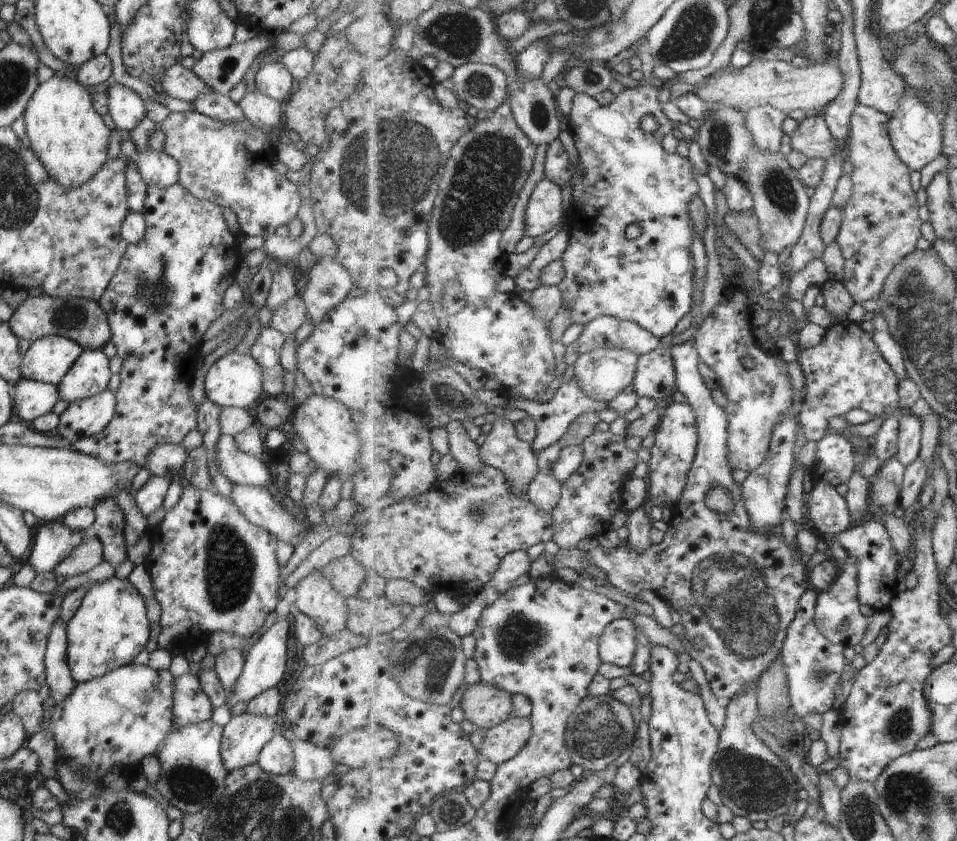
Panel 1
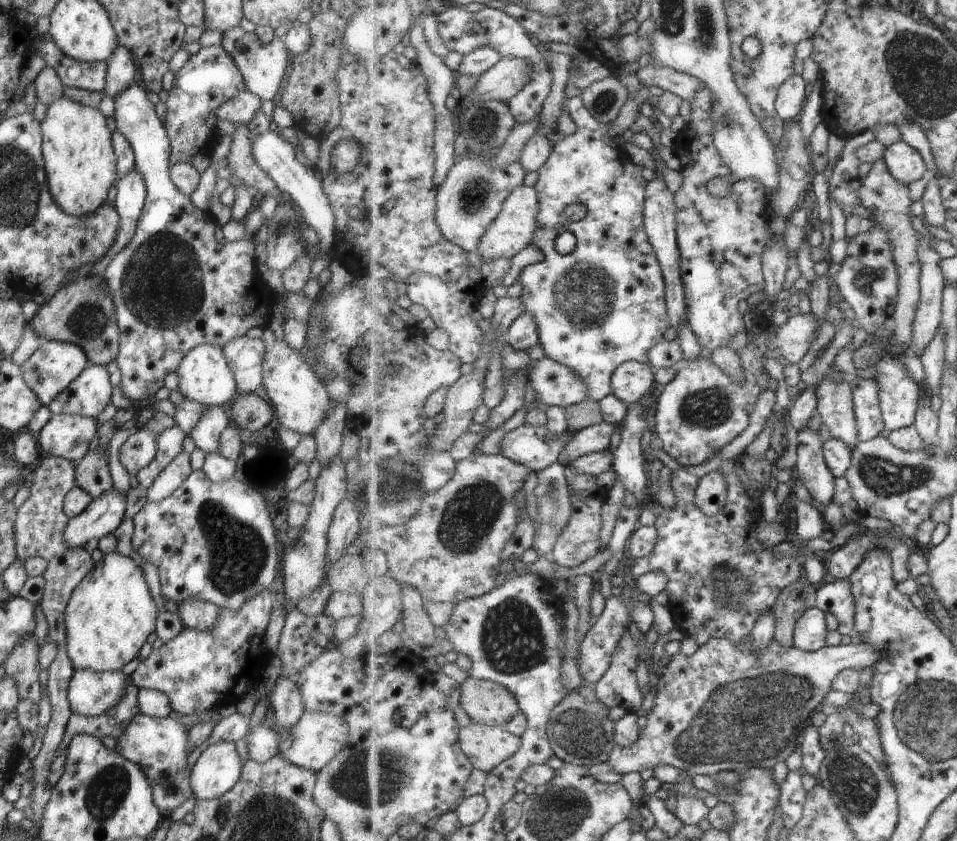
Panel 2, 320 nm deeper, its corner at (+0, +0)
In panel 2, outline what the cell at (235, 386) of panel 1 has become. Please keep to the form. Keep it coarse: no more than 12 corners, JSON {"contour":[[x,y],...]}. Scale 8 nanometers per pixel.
{"contour":[[193,346],[174,373],[180,398],[214,407],[235,397],[220,347]]}

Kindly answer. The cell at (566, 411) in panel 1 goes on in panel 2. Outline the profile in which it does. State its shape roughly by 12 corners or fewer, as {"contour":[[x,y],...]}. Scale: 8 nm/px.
{"contour":[[473,452],[405,526],[364,525],[390,574],[455,607],[496,587],[530,471]]}

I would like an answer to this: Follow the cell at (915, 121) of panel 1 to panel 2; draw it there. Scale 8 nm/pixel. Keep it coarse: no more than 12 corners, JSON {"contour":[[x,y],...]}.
{"contour":[[903,140],[883,160],[906,185],[928,176],[921,154]]}

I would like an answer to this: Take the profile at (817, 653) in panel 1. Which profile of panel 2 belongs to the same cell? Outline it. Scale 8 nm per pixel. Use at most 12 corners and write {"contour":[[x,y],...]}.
{"contour":[[819,607],[803,611],[794,646],[818,651],[827,646],[827,620]]}

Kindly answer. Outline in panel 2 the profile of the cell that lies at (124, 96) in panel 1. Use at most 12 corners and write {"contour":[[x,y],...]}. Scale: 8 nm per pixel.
{"contour":[[127,47],[106,58],[103,95],[114,97],[133,81],[134,60]]}

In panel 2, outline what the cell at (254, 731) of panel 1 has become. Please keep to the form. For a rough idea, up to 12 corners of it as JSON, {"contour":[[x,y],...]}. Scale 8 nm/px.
{"contour":[[232,742],[203,750],[188,776],[195,800],[227,792],[242,763]]}

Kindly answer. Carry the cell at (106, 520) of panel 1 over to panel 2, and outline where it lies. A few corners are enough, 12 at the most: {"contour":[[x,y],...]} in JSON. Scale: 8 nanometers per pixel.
{"contour":[[89,449],[75,485],[92,498],[112,486],[106,455]]}

